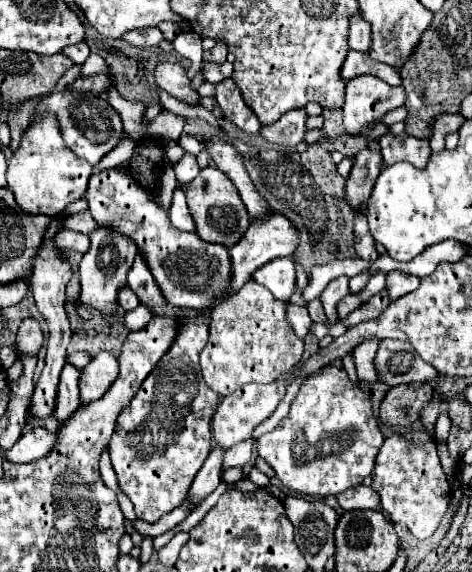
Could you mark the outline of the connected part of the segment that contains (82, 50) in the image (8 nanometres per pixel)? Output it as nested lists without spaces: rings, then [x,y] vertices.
[[[79,42],[79,44],[75,44],[75,46],[65,48],[65,50],[63,50],[63,54],[65,54],[65,56],[69,56],[75,64],[83,64],[83,62],[89,58],[91,50],[89,50],[89,46],[87,46],[85,42]]]

